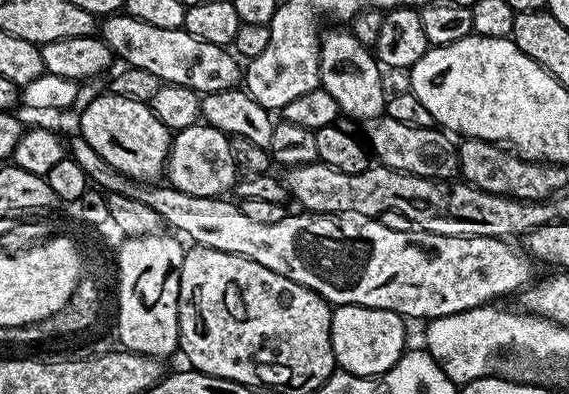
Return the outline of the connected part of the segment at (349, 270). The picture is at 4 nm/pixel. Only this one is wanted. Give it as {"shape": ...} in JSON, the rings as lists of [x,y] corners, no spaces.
{"shape":[[[78,134],[69,140],[69,156],[85,170],[90,183],[96,189],[107,194],[121,194],[125,198],[133,198],[133,202],[145,202],[149,210],[157,210],[160,221],[167,224],[176,233],[184,232],[191,239],[192,245],[201,248],[212,248],[229,254],[237,254],[249,258],[253,262],[261,262],[265,270],[273,270],[309,290],[322,296],[328,304],[356,304],[362,308],[380,308],[397,313],[398,316],[422,322],[430,322],[448,316],[461,314],[465,310],[473,310],[499,302],[502,296],[518,294],[532,283],[531,267],[533,261],[526,251],[514,248],[514,243],[498,236],[442,236],[432,232],[416,230],[389,230],[374,216],[357,214],[356,212],[309,212],[300,211],[300,216],[289,214],[281,218],[281,222],[256,222],[246,216],[245,210],[234,199],[221,196],[198,196],[185,194],[170,186],[162,186],[155,182],[134,180],[121,170],[113,170],[89,142]]]}

